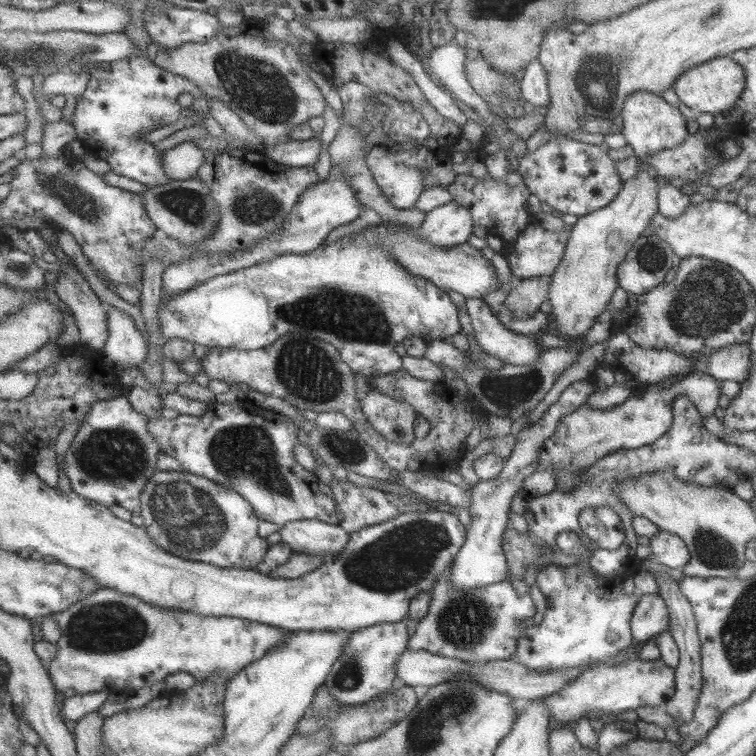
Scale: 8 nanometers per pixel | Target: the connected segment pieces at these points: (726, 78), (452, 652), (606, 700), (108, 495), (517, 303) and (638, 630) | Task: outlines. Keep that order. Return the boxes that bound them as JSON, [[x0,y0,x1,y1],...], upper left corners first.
[[673,56,746,116],[409,568,538,663],[538,659,676,726],[63,394,162,515],[505,276,550,318],[631,594,669,647]]

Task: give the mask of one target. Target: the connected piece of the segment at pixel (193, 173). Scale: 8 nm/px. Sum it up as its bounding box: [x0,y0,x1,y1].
[165,141,205,180]

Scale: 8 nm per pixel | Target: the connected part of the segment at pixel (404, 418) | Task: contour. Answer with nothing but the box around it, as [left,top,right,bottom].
[362,387,418,444]

